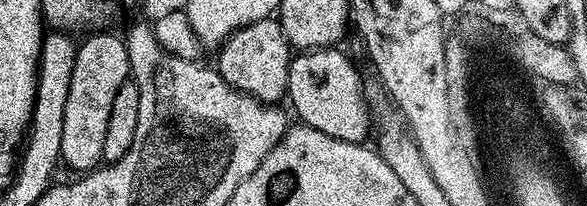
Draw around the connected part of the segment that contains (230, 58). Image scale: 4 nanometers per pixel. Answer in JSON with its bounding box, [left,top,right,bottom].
[215,17,294,104]

